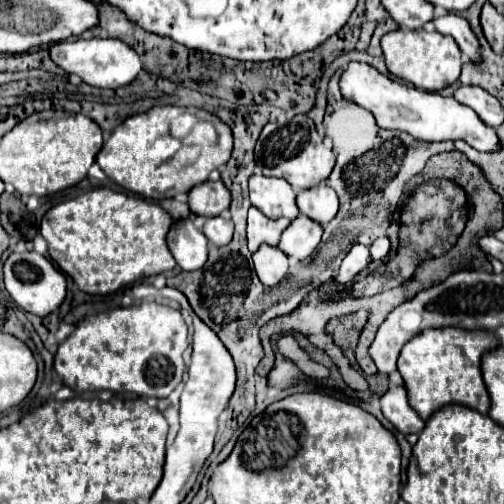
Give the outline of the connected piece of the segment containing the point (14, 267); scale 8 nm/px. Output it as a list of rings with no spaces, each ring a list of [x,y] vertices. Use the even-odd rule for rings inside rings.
[[[12,251],[2,265],[4,287],[22,311],[46,317],[60,307],[66,297],[66,277],[62,271],[44,255],[36,251]]]

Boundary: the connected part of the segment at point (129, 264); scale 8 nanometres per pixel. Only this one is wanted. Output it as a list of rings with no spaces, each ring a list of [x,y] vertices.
[[[98,187],[54,205],[38,230],[48,243],[50,259],[72,277],[80,291],[106,295],[142,277],[176,267],[166,245],[166,229],[170,225],[172,217],[158,203]]]

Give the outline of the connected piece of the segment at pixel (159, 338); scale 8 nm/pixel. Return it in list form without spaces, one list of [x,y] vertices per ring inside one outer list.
[[[158,303],[119,306],[76,323],[70,337],[56,351],[54,369],[62,383],[77,394],[108,389],[114,394],[130,391],[164,399],[182,381],[182,353],[186,347],[188,327],[180,311]]]

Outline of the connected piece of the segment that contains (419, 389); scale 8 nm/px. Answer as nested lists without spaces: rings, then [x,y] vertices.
[[[426,329],[414,341],[408,341],[398,357],[398,371],[420,419],[428,421],[446,405],[466,405],[482,415],[490,409],[490,395],[482,381],[480,357],[498,345],[494,333],[474,333],[462,329]]]

